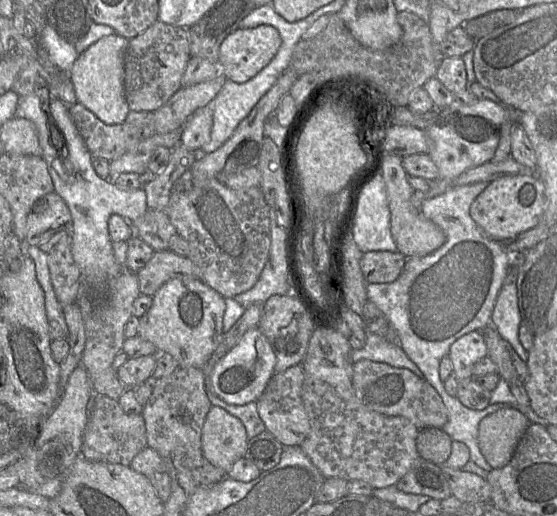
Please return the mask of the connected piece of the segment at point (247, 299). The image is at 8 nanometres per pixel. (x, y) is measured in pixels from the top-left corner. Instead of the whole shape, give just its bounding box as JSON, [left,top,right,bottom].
[233,261,289,308]

